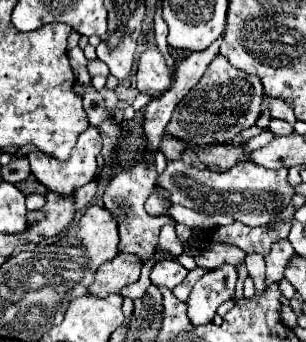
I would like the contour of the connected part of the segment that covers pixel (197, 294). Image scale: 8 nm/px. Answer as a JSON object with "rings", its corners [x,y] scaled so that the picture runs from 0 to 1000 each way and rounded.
{"rings":[[[729,772],[709,789],[670,801],[624,848],[611,877],[611,930],[631,953],[696,942],[716,889],[748,877],[768,854],[775,789],[755,772]]]}

